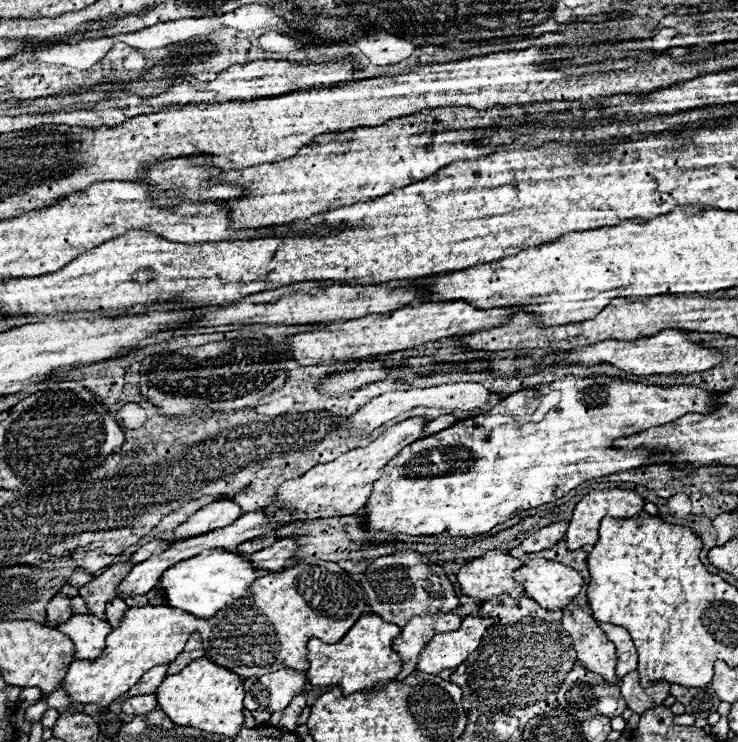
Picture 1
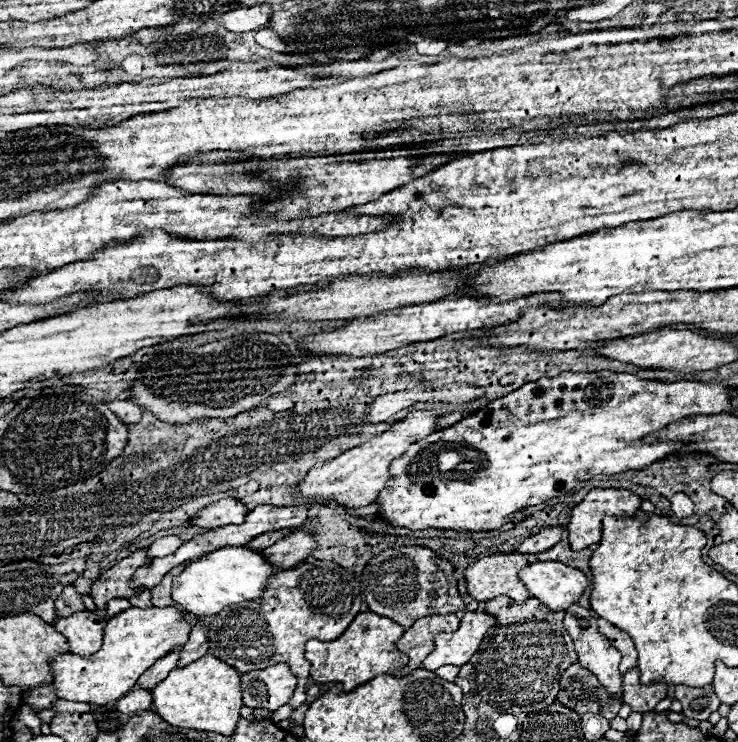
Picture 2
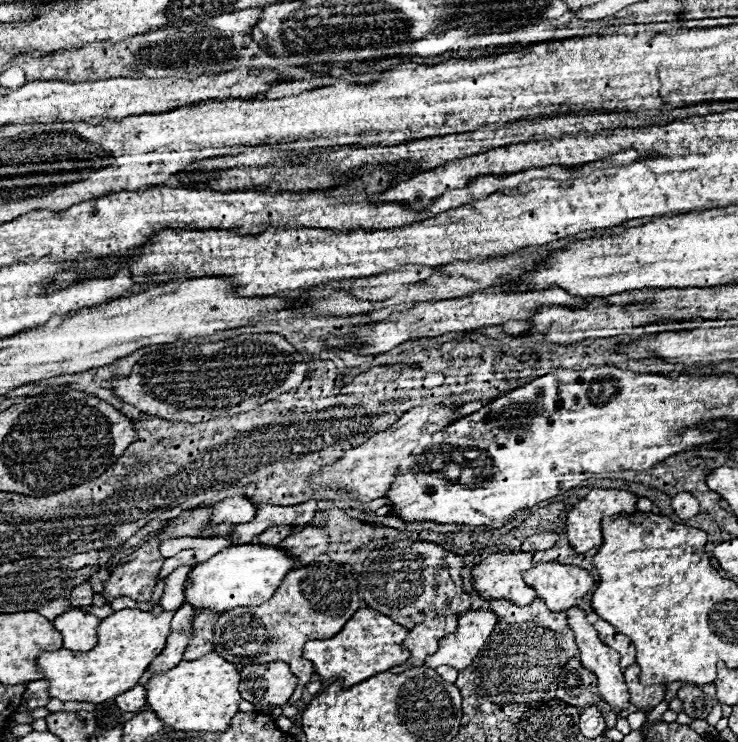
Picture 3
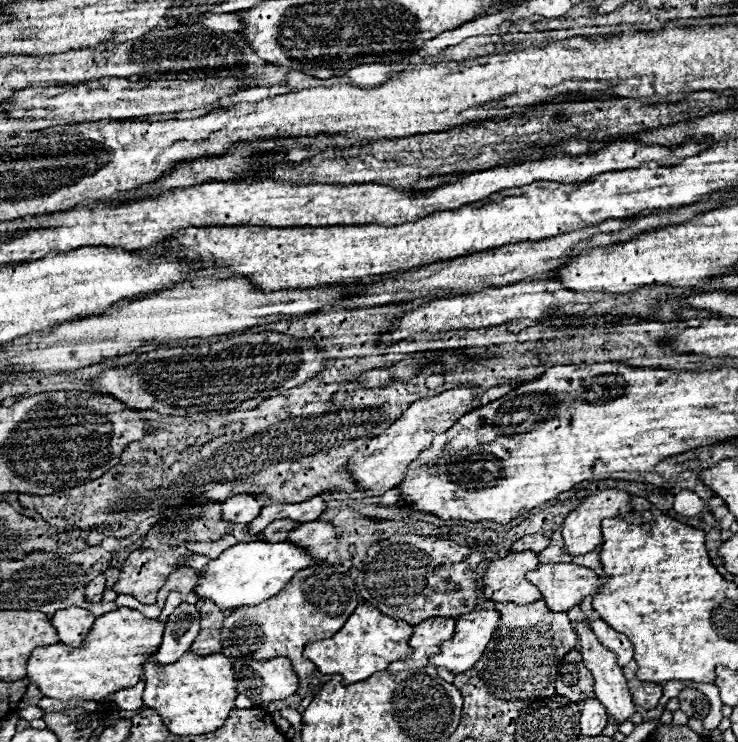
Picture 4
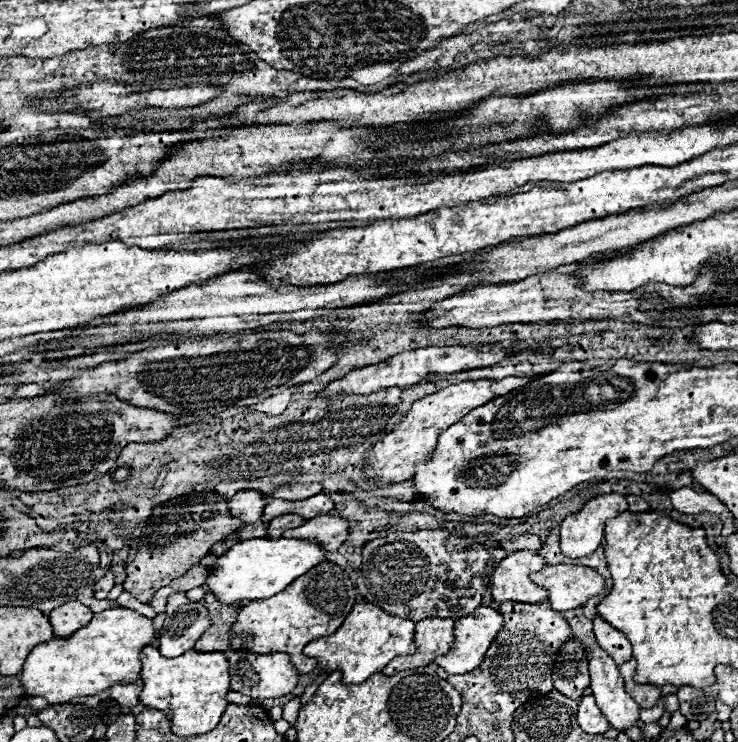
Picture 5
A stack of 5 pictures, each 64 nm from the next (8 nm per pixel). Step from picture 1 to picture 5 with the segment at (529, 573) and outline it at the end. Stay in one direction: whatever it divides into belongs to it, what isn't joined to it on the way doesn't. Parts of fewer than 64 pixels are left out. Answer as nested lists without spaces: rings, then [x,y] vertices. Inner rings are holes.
[[[572,564],[544,566],[530,580],[546,588],[548,602],[558,612],[578,608],[604,590],[604,578],[596,570]]]

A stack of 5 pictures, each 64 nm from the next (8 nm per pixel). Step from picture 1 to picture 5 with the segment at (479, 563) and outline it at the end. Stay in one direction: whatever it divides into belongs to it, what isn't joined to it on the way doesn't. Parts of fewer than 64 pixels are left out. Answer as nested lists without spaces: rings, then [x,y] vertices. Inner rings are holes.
[[[520,550],[500,560],[488,578],[488,590],[494,602],[524,602],[540,604],[548,598],[548,592],[530,582],[530,574],[544,568],[546,562],[538,552]]]

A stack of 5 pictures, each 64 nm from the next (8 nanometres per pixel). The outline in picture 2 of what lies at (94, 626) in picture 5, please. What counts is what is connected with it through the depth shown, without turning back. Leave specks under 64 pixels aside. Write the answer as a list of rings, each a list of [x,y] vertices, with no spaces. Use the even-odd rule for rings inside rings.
[[[132,606],[106,622],[102,648],[94,656],[80,658],[76,654],[62,654],[50,662],[54,668],[54,688],[60,698],[70,702],[88,702],[98,706],[114,702],[120,696],[126,696],[136,680],[148,670],[148,666],[160,660],[160,656],[182,648],[192,626],[194,622],[190,616],[174,606],[150,606],[144,610]]]

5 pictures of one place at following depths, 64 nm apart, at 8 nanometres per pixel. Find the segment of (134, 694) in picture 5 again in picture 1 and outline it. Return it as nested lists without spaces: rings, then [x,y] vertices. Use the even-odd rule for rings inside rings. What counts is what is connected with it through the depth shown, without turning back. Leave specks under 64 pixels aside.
[[[144,694],[144,696],[132,696],[122,704],[124,714],[148,714],[158,708],[156,694]]]

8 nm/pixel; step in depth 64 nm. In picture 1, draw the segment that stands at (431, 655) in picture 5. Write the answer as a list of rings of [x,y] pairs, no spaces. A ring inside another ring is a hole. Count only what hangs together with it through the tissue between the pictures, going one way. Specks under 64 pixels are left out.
[[[432,614],[432,616],[414,616],[404,628],[402,634],[392,642],[392,648],[400,654],[402,670],[396,680],[404,680],[416,668],[418,656],[432,636],[448,630],[458,630],[462,618],[458,614]]]

